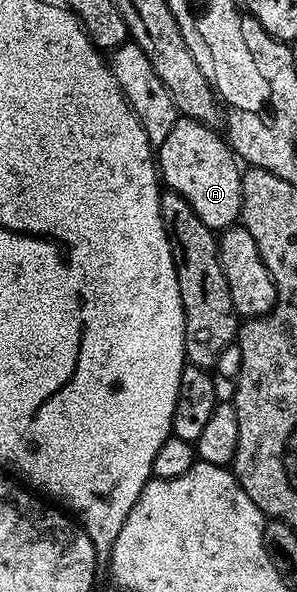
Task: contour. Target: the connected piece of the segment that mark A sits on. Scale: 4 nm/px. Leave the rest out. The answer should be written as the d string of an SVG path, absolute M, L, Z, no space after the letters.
M178 117L171 134L167 136L167 141L156 152L155 159L159 164L159 175L164 186L170 191L179 193L195 209L195 214L203 225L207 225L214 233L220 233L227 227L232 227L241 218L241 172L239 160L233 154L232 147L224 138L217 136L218 132L194 119Z

